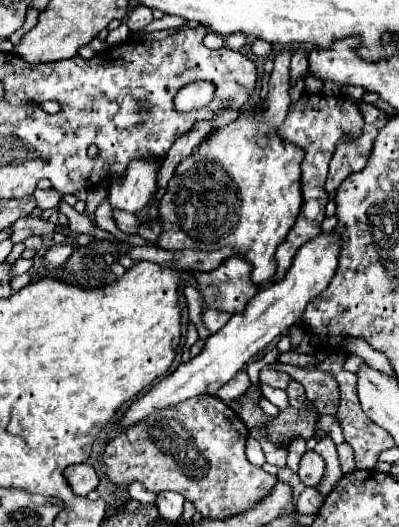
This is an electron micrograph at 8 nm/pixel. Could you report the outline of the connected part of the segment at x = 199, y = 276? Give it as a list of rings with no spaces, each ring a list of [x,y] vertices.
[[[238,256],[226,258],[210,272],[192,272],[192,276],[196,278],[206,308],[218,312],[242,314],[254,292],[258,292],[258,286],[250,284],[250,264]]]

